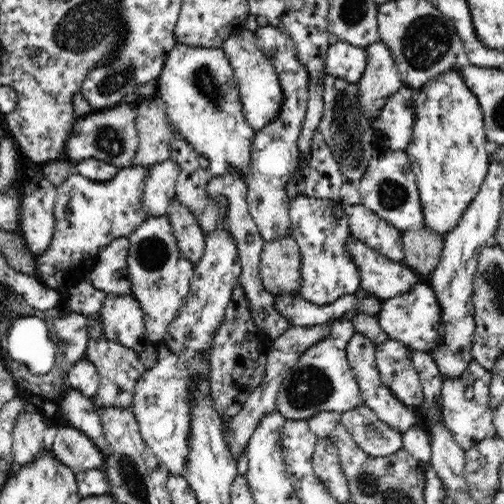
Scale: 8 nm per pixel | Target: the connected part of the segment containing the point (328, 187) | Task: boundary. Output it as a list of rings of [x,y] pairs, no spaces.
[[[313,138],[310,146],[310,164],[308,164],[302,194],[326,201],[338,200],[340,188],[345,180],[331,148],[325,141]]]

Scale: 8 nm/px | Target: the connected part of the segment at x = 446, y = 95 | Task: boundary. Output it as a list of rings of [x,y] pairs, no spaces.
[[[458,68],[450,69],[446,73],[431,78],[417,91],[415,124],[412,128],[411,141],[408,142],[405,151],[412,163],[412,171],[416,177],[418,191],[420,191],[420,205],[424,211],[424,227],[444,236],[457,226],[462,213],[478,194],[486,174],[488,174],[490,166],[488,152],[491,143],[486,136],[484,113],[478,103],[478,97],[468,88]]]

